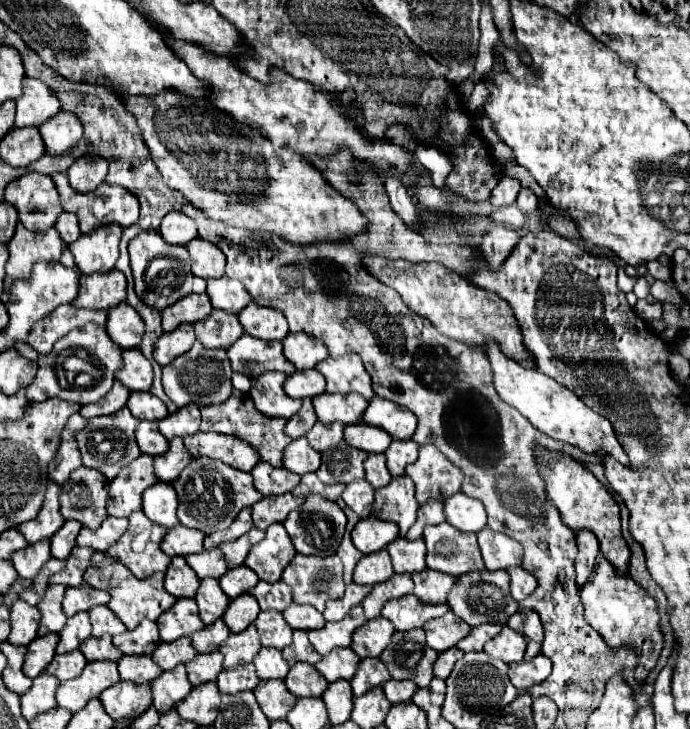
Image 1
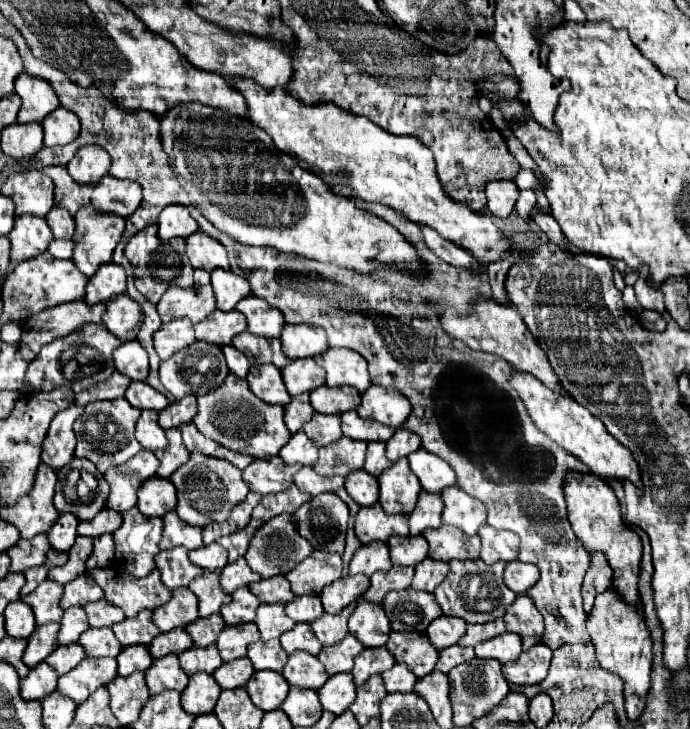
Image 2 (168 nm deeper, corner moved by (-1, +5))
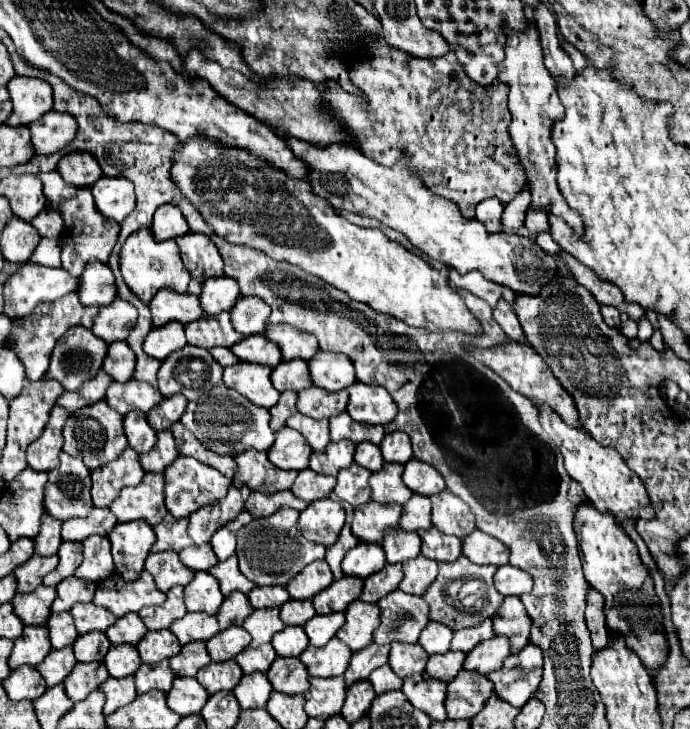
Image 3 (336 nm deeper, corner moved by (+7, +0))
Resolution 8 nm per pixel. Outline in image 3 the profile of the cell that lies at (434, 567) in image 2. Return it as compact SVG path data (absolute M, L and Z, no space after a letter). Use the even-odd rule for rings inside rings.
M419 554L417 558L403 562L403 580L399 584L399 590L403 590L405 594L423 596L423 592L435 580L435 576L437 562Z

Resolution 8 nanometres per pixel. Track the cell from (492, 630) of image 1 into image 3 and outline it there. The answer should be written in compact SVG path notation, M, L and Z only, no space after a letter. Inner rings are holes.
M481 622L479 626L473 626L473 628L467 628L467 630L459 630L453 634L453 640L451 640L451 650L461 650L461 652L469 652L473 650L479 642L483 640L489 640L493 638L493 628L491 628L491 622Z

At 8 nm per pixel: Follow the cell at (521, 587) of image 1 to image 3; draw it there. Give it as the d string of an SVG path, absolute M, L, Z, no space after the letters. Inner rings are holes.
M509 564L497 568L493 582L495 582L495 588L499 590L499 594L503 594L503 596L521 596L533 588L531 576Z

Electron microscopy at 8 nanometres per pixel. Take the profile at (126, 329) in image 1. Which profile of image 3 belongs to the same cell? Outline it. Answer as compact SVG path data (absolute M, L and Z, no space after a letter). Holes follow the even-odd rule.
M115 298L115 302L111 302L109 306L103 306L99 310L99 314L93 320L91 330L99 338L103 338L107 344L111 344L115 340L127 338L127 334L135 326L135 318L137 318L137 310L129 302Z

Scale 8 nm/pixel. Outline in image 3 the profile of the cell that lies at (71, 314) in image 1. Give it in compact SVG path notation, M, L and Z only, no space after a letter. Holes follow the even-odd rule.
M77 292L67 294L59 298L59 302L43 302L43 306L37 306L25 320L17 322L9 334L7 346L19 354L25 374L29 380L41 380L47 372L51 350L55 348L55 342L71 328L71 326L87 326L91 328L91 322L99 314L99 306L83 306L79 302Z

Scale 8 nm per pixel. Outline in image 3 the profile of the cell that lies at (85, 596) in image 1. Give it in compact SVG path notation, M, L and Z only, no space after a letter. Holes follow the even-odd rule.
M69 576L57 586L57 598L55 598L51 610L67 612L77 602L91 602L93 594L95 594L95 582L87 582L87 580Z

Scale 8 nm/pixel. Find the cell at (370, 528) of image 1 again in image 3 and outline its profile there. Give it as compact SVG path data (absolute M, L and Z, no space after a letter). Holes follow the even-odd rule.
M367 502L355 508L353 534L361 542L381 542L383 532L399 524L401 506L379 506L379 502Z

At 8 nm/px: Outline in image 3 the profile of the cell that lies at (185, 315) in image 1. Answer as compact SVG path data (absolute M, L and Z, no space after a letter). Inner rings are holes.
M159 290L159 294L155 294L155 298L149 302L149 308L155 326L163 326L173 320L187 324L203 316L197 296L177 294L175 290Z

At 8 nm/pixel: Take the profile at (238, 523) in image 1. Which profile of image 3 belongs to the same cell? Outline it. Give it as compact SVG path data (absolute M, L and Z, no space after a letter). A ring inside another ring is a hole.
M231 484L227 490L227 498L223 498L223 502L213 502L211 506L203 506L203 510L197 510L195 514L191 514L189 536L193 538L193 542L207 544L221 526L225 526L245 508L243 504L249 494L251 490L247 490L247 486L235 488Z

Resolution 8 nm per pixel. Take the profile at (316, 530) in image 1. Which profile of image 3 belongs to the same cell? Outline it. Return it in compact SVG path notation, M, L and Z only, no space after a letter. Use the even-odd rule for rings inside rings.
M323 498L311 502L301 512L297 528L309 542L323 544L329 548L335 544L343 524L345 524L343 506L331 498Z

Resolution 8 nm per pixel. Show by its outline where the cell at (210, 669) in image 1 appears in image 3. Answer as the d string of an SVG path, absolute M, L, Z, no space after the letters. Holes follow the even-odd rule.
M191 642L187 646L181 646L181 654L169 658L169 666L175 676L195 676L197 670L207 666L209 662L211 658L203 642Z

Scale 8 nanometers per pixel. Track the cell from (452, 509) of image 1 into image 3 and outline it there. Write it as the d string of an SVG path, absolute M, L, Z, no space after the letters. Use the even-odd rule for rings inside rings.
M449 490L435 494L431 502L433 502L433 526L443 534L455 534L459 538L465 538L475 530L473 512L461 498L451 494Z

